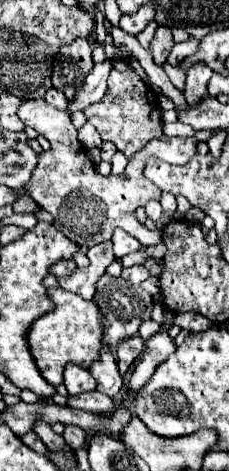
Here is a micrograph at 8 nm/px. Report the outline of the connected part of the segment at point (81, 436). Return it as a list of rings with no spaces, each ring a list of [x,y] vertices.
[[[68,425],[68,427],[64,429],[64,435],[62,435],[62,437],[66,439],[66,443],[68,443],[74,451],[86,445],[86,433],[84,433],[84,429],[80,429],[80,427]]]

